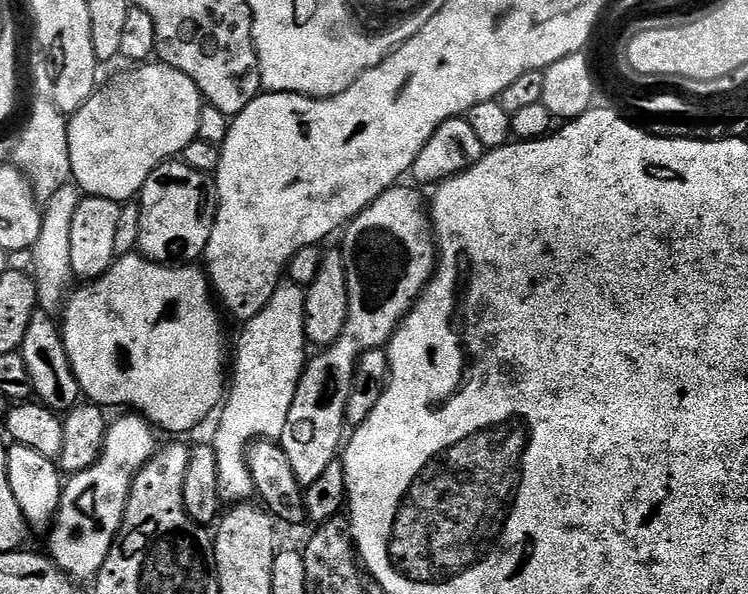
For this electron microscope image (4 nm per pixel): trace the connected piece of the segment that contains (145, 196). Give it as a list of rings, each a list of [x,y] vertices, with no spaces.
[[[180,158],[167,160],[164,164],[158,165],[154,174],[150,174],[150,178],[146,178],[138,203],[140,208],[136,202],[128,202],[120,209],[118,234],[114,237],[114,250],[117,257],[131,256],[138,249],[139,255],[153,260],[155,264],[169,266],[188,266],[203,257],[216,221],[216,185],[209,173],[199,172],[186,166]]]

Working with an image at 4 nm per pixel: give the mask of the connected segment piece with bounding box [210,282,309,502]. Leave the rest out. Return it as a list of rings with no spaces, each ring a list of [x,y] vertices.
[[[281,282],[276,285],[270,302],[261,312],[247,321],[240,332],[240,341],[234,348],[234,364],[236,369],[230,372],[230,387],[226,399],[219,409],[220,421],[216,424],[216,437],[210,440],[218,458],[218,486],[220,498],[224,502],[244,502],[253,495],[254,489],[251,472],[247,466],[249,445],[256,440],[279,441],[282,430],[286,430],[286,414],[290,414],[290,406],[294,402],[294,394],[298,390],[298,382],[304,373],[306,355],[304,348],[309,347],[308,335],[304,329],[304,311],[306,310],[306,292],[301,285]]]

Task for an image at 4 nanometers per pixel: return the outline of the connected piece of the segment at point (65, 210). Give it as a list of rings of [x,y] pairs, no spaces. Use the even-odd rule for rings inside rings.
[[[69,182],[56,190],[52,197],[42,204],[44,217],[42,230],[38,230],[38,242],[32,247],[32,267],[30,275],[36,282],[36,302],[39,311],[56,314],[63,309],[69,295],[68,283],[73,283],[70,266],[70,226],[74,223],[74,213],[82,199],[82,193],[75,183]]]

